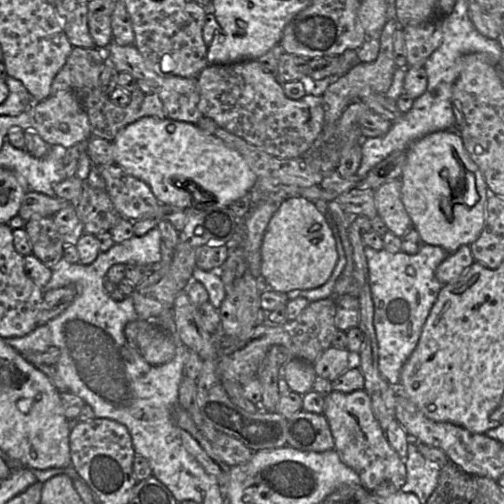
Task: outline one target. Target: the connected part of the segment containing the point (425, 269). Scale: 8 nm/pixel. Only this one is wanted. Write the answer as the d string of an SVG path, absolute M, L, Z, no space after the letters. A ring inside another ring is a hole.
M426 243L416 254L407 254L402 251L391 253L385 248L374 250L369 246L364 246L364 252L368 264L369 285L374 304L373 324L378 344L378 367L387 382L398 389L401 369L416 348L423 325L442 287L442 284L435 277L435 270L449 253L440 246Z

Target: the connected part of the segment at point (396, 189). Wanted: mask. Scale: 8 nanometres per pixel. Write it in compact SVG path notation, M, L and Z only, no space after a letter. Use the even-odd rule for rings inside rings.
M400 178L388 181L375 189L374 200L378 215L393 234L401 238L413 227L401 199Z

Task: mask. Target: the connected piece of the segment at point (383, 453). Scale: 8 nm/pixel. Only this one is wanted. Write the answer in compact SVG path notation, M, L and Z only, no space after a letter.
M364 389L351 393L332 391L325 397L323 414L334 438L334 449L343 463L359 475L365 489L380 496L388 496L401 489L407 476L404 461L389 444Z

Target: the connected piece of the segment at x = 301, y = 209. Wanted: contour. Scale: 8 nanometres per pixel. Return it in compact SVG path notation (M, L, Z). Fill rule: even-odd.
M300 196L283 201L271 217L261 244L261 280L264 285L286 294L318 288L328 281L337 261L332 228L314 201Z

